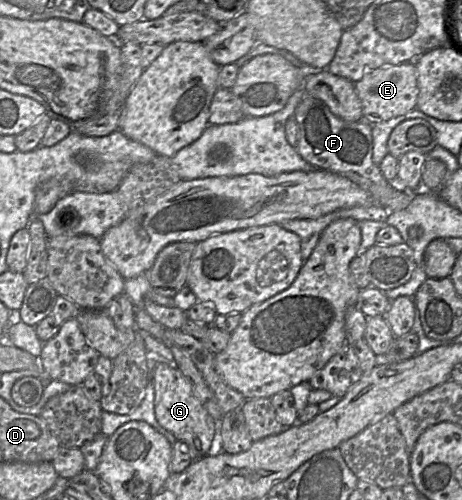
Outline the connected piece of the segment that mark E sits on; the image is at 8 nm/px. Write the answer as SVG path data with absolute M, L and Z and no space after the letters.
M405 62L369 71L355 83L355 89L362 104L363 119L371 125L404 115L417 107L419 88L415 62Z

